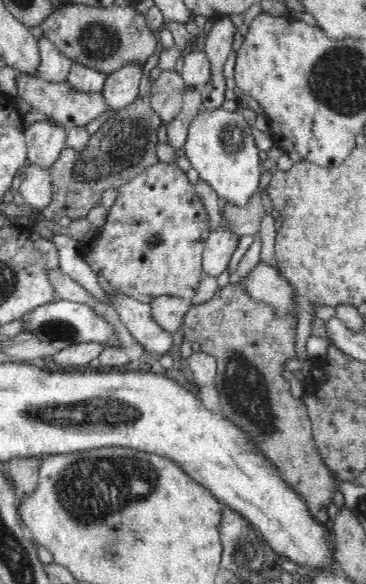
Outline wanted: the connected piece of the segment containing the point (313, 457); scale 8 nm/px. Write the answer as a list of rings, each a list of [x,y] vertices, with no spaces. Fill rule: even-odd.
[[[231,281],[223,288],[218,288],[213,298],[210,298],[208,302],[204,304],[192,304],[188,309],[186,316],[184,317],[184,334],[192,342],[198,342],[201,346],[202,352],[207,352],[210,356],[213,356],[217,360],[217,375],[215,376],[214,387],[219,393],[220,413],[225,416],[230,422],[233,422],[240,430],[243,430],[248,438],[257,446],[257,449],[277,468],[277,472],[282,477],[284,482],[290,488],[293,488],[296,492],[301,493],[301,498],[306,503],[308,512],[311,516],[314,516],[318,510],[327,508],[328,504],[332,502],[334,498],[334,492],[336,488],[335,479],[331,470],[327,467],[327,464],[323,461],[317,446],[315,445],[315,434],[310,426],[310,419],[307,406],[305,402],[302,402],[301,398],[295,398],[292,396],[289,390],[288,381],[284,378],[284,363],[289,358],[297,358],[296,346],[295,346],[295,334],[297,331],[297,315],[295,314],[282,314],[282,318],[278,318],[277,314],[274,314],[273,308],[265,302],[256,302],[243,288],[241,283],[232,283]]]

